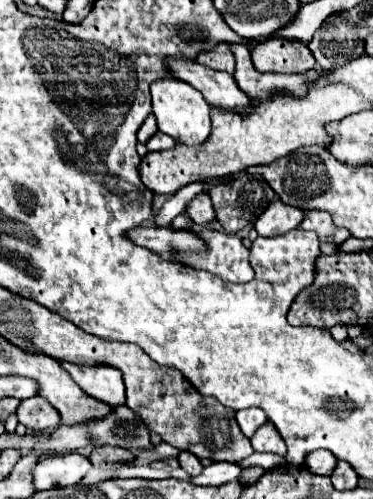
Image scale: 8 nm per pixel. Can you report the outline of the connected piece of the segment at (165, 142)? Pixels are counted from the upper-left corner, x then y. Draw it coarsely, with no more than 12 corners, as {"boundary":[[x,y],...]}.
{"boundary":[[157,134],[147,142],[147,150],[167,150],[175,148],[171,136]]}

